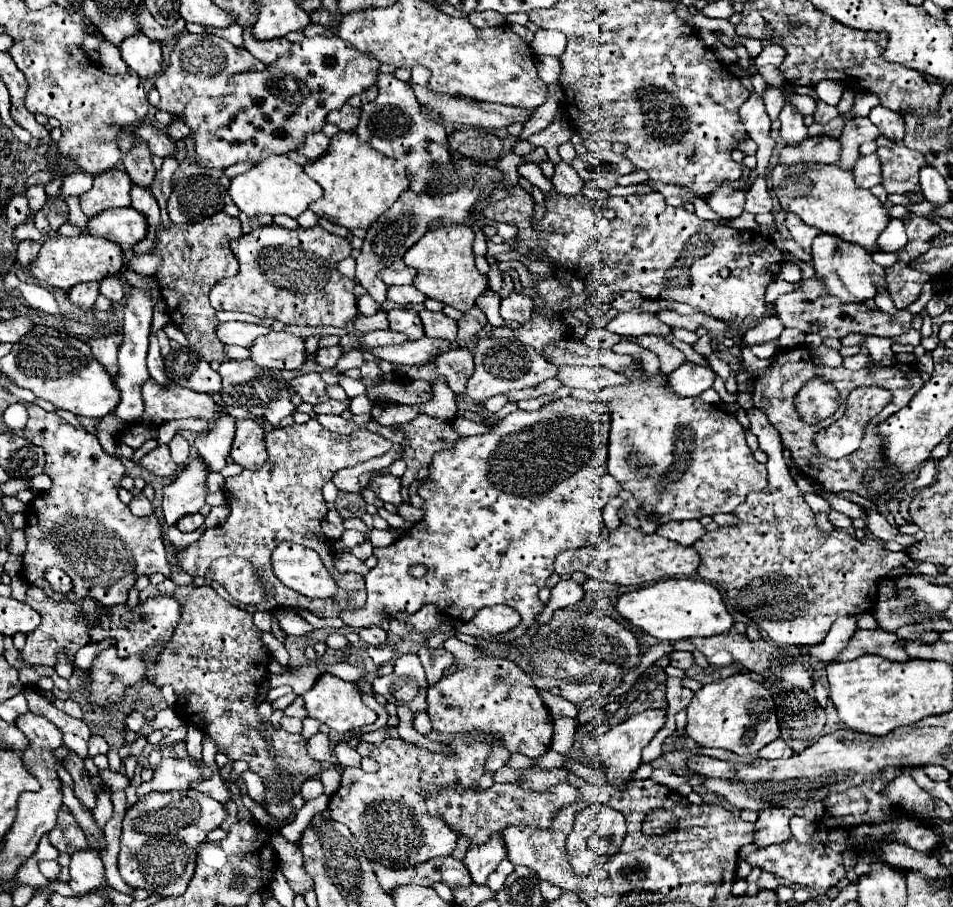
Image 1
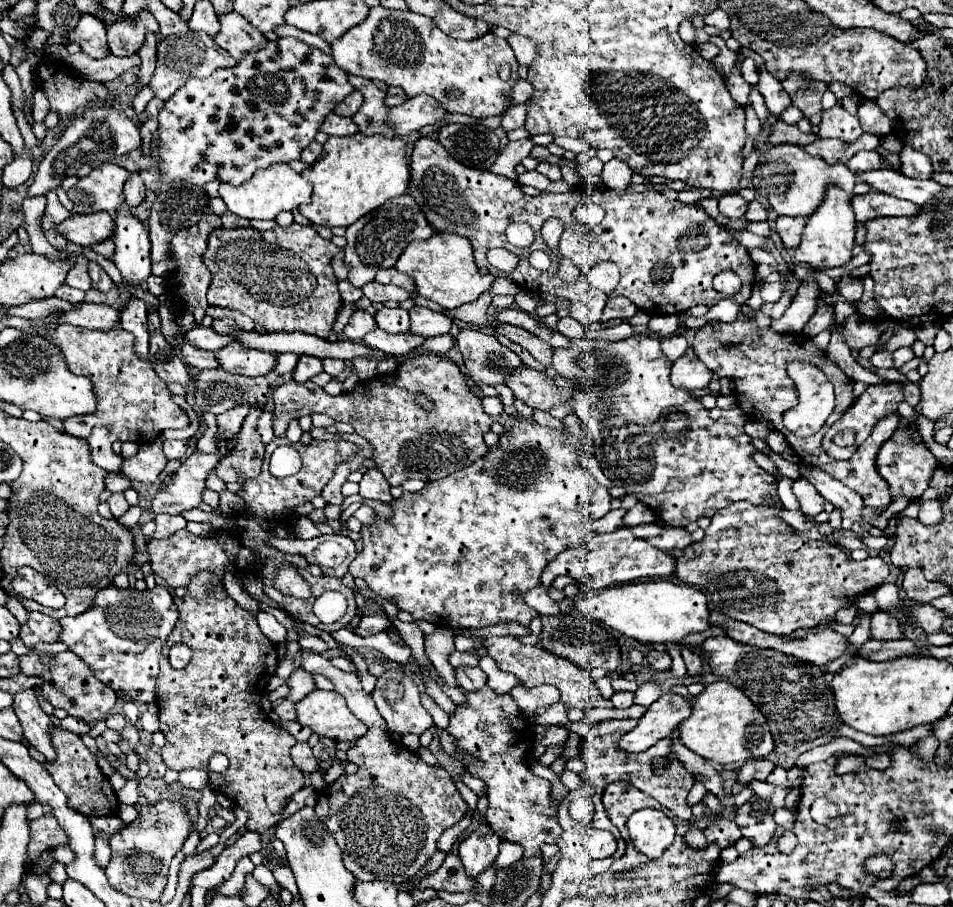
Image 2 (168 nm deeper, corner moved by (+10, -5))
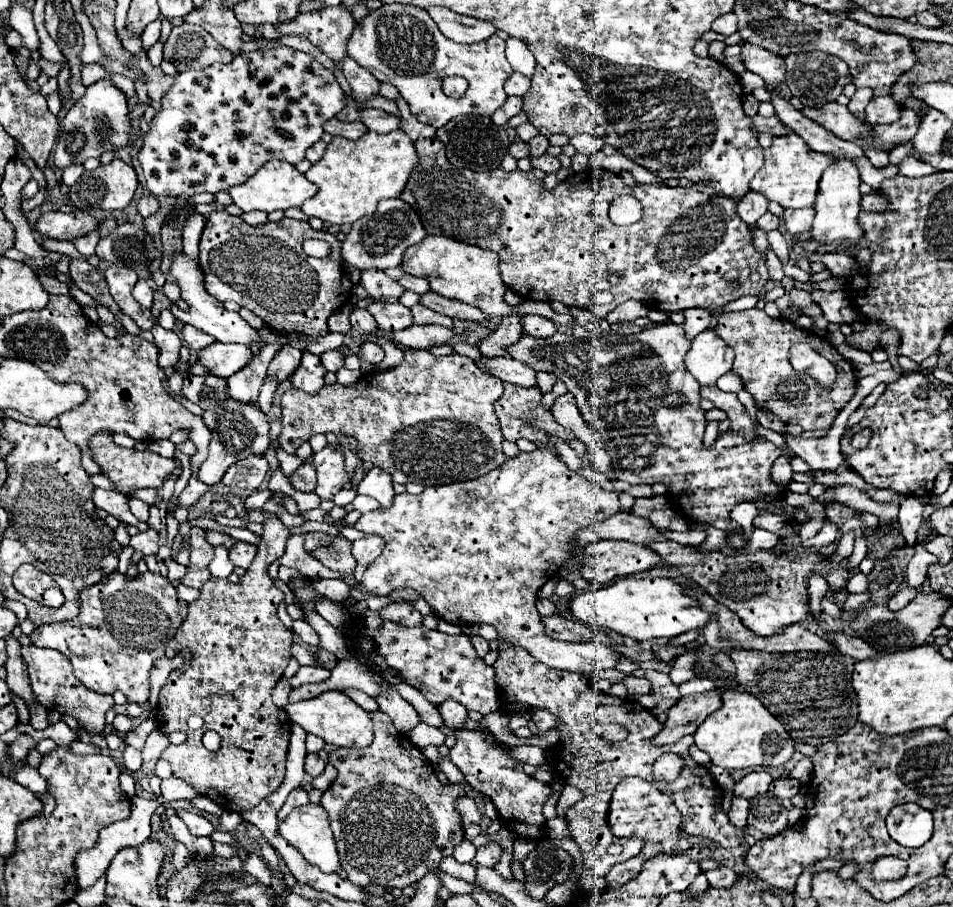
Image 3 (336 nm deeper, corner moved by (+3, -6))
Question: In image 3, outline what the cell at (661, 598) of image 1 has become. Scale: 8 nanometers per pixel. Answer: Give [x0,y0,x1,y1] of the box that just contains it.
[570,577,710,641]

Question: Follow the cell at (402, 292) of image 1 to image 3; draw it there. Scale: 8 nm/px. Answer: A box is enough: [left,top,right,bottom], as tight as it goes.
[360,269,404,299]

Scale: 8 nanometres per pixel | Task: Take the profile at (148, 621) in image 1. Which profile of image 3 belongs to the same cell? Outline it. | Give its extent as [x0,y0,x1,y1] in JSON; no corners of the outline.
[30,571,188,703]

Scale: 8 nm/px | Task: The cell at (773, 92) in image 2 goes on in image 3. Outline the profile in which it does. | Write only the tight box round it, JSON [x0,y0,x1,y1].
[742,43,786,89]

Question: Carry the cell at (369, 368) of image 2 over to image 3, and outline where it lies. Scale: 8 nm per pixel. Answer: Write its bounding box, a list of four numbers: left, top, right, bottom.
[358,341,384,365]

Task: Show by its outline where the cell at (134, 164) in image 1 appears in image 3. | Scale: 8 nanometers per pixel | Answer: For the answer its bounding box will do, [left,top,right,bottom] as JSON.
[136,195,158,217]

